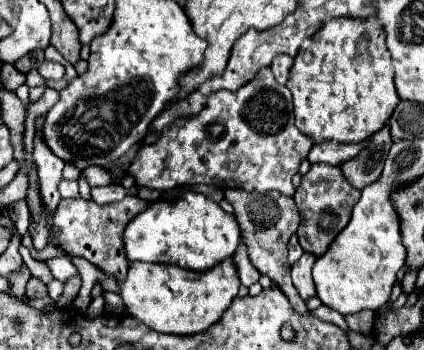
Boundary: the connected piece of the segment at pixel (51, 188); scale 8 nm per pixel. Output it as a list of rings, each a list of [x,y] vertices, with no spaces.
[[[39,116],[35,122],[35,150],[33,150],[33,160],[37,162],[37,174],[39,174],[39,184],[41,184],[41,198],[43,204],[49,212],[55,212],[61,196],[57,190],[57,184],[61,180],[61,170],[63,170],[63,160],[53,154],[53,150],[45,144],[43,138],[43,126],[45,126],[45,116]]]

